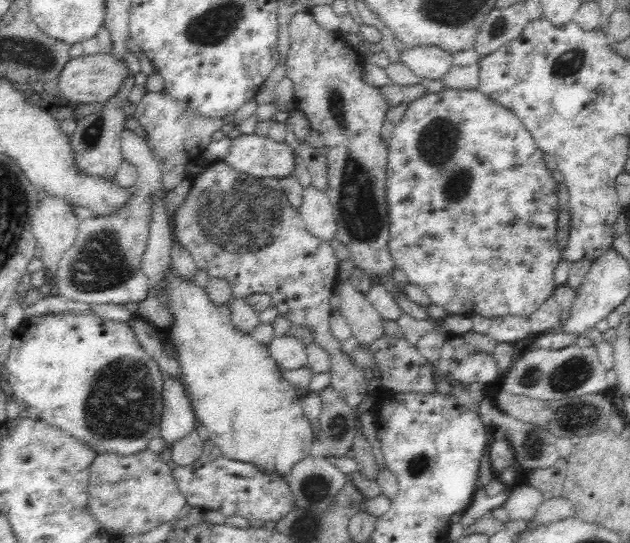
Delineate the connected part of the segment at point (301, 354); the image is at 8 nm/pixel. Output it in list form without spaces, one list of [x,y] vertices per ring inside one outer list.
[[[293,335],[276,336],[268,346],[280,369],[302,369],[308,363],[306,345]]]

